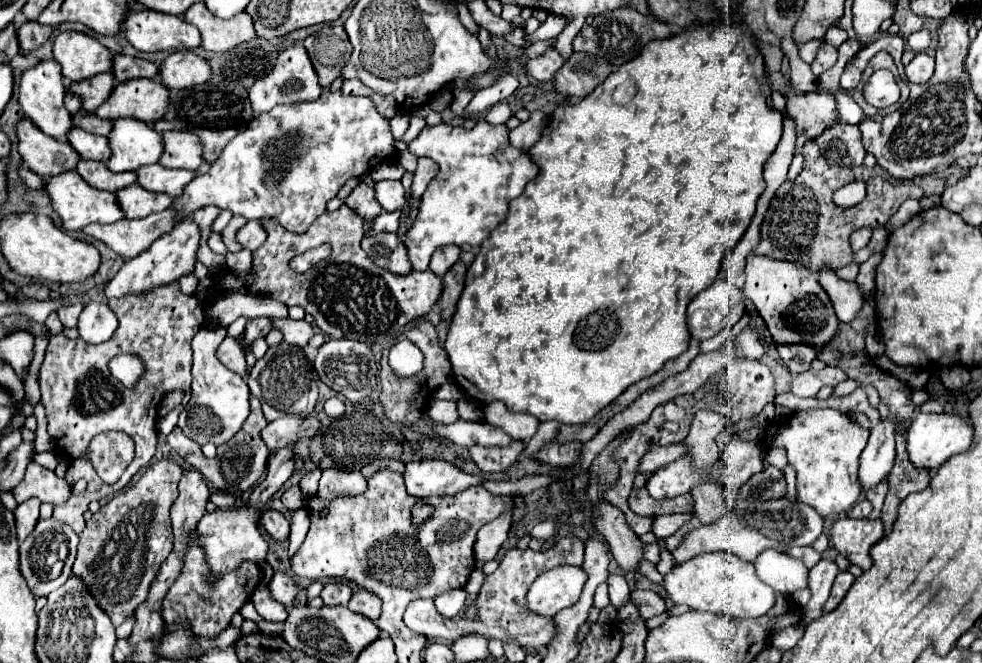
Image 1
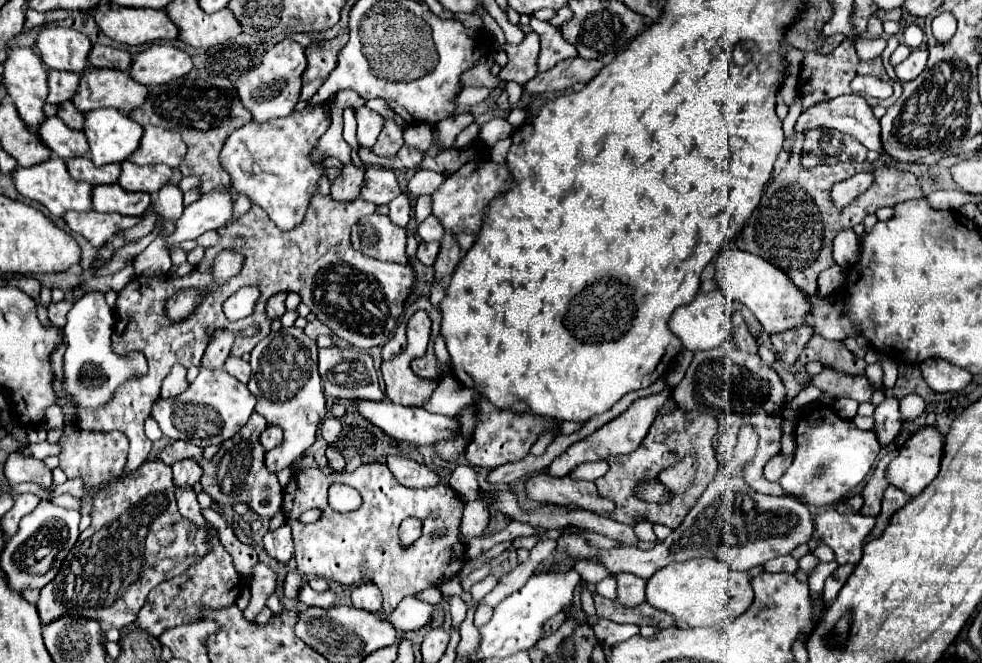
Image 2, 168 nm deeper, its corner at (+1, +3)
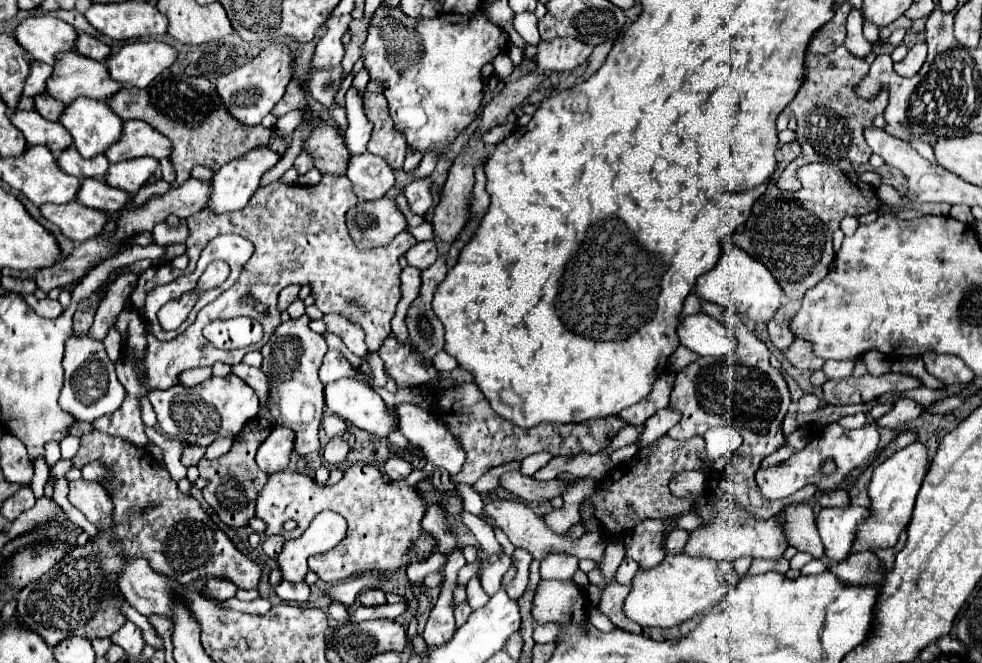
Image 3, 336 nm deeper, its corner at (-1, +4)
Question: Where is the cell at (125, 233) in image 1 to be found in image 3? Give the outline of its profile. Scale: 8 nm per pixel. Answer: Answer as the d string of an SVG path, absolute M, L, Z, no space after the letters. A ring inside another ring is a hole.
M79 202L67 204L43 204L41 214L45 220L55 224L63 236L71 238L73 242L85 242L101 232L101 228L111 220L109 214L91 210Z

